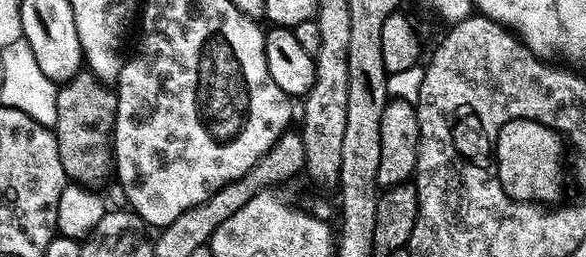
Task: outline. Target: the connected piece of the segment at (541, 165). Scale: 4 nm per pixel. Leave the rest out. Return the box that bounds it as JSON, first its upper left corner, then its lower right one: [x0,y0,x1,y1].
[494,118,562,204]

